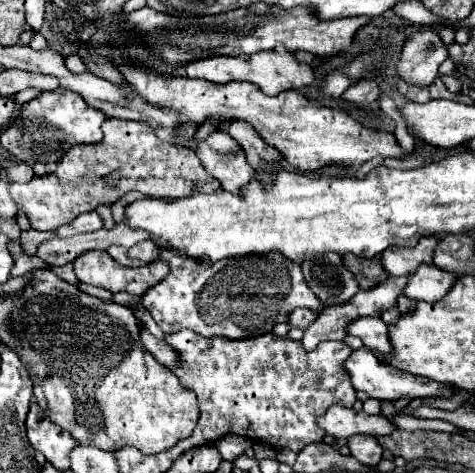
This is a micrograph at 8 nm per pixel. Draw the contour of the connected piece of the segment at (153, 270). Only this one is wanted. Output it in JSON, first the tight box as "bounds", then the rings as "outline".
{"bounds":[73,250,169,296],"outline":[[[93,250],[93,252],[83,254],[83,258],[77,258],[73,262],[73,266],[75,266],[75,274],[81,282],[105,288],[109,292],[127,292],[127,294],[133,294],[133,296],[143,296],[149,288],[159,284],[169,274],[169,266],[163,260],[153,260],[145,266],[139,266],[139,268],[127,268],[127,266],[121,266],[119,262],[115,262],[103,250]]]}

